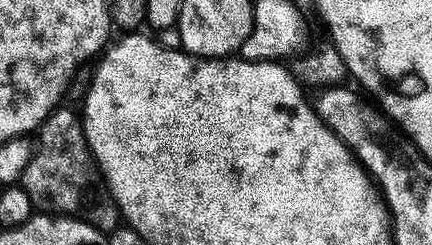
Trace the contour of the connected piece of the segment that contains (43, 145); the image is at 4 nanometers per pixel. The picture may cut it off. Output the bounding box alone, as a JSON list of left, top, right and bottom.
[19,107,95,215]

